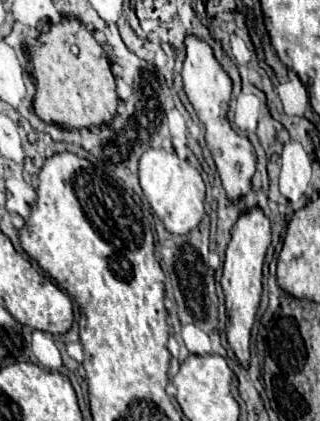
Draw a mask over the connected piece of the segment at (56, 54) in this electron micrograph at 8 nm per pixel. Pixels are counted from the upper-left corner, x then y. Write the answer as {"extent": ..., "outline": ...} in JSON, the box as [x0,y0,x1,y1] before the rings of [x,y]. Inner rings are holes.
{"extent":[30,18,118,128],"outline":[[[64,18],[46,34],[40,34],[36,46],[30,48],[30,58],[38,88],[34,112],[44,122],[54,122],[64,128],[94,128],[116,116],[118,94],[114,74],[110,72],[110,60],[92,32],[76,18]],[[72,46],[78,46],[78,54],[72,54]]]}

